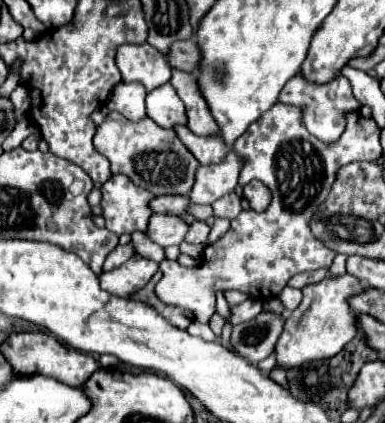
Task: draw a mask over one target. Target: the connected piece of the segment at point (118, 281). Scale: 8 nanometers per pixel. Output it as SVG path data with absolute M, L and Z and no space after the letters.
M137 254L125 264L121 264L119 268L111 272L103 272L99 276L99 282L101 282L101 288L105 288L107 292L125 296L141 290L155 272L157 272L157 264Z

